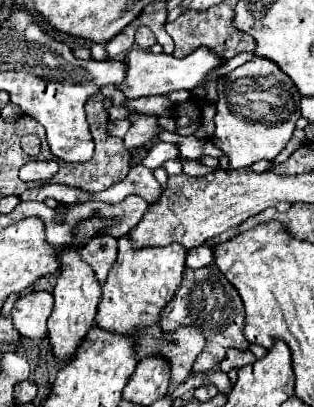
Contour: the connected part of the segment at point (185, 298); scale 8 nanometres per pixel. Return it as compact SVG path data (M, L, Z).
M215 264L207 268L199 268L199 270L185 268L183 282L177 288L175 296L171 298L171 302L161 310L159 322L161 322L161 328L165 328L167 332L175 330L175 322L183 322L183 326L193 326L203 332L207 346L205 346L205 352L193 364L195 372L213 370L223 360L227 348L239 348L239 350L249 348L249 342L245 340L245 334L243 334L245 310L243 310L241 296L237 294L235 286L221 274L221 270L217 270Z

